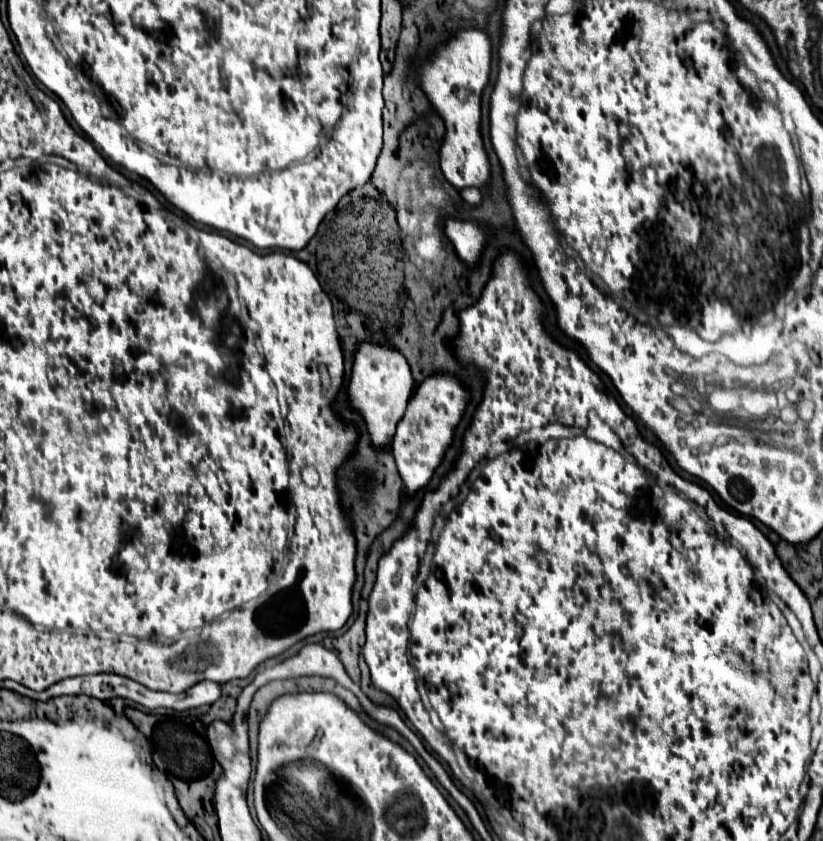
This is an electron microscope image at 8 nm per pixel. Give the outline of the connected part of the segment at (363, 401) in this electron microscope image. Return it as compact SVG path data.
M367 340L359 344L359 348L355 350L353 370L347 386L347 400L349 400L349 408L361 414L371 438L371 446L377 452L389 450L391 438L395 434L395 426L403 418L405 406L413 390L415 390L415 380L411 376L411 368L397 348L385 344L373 344Z

